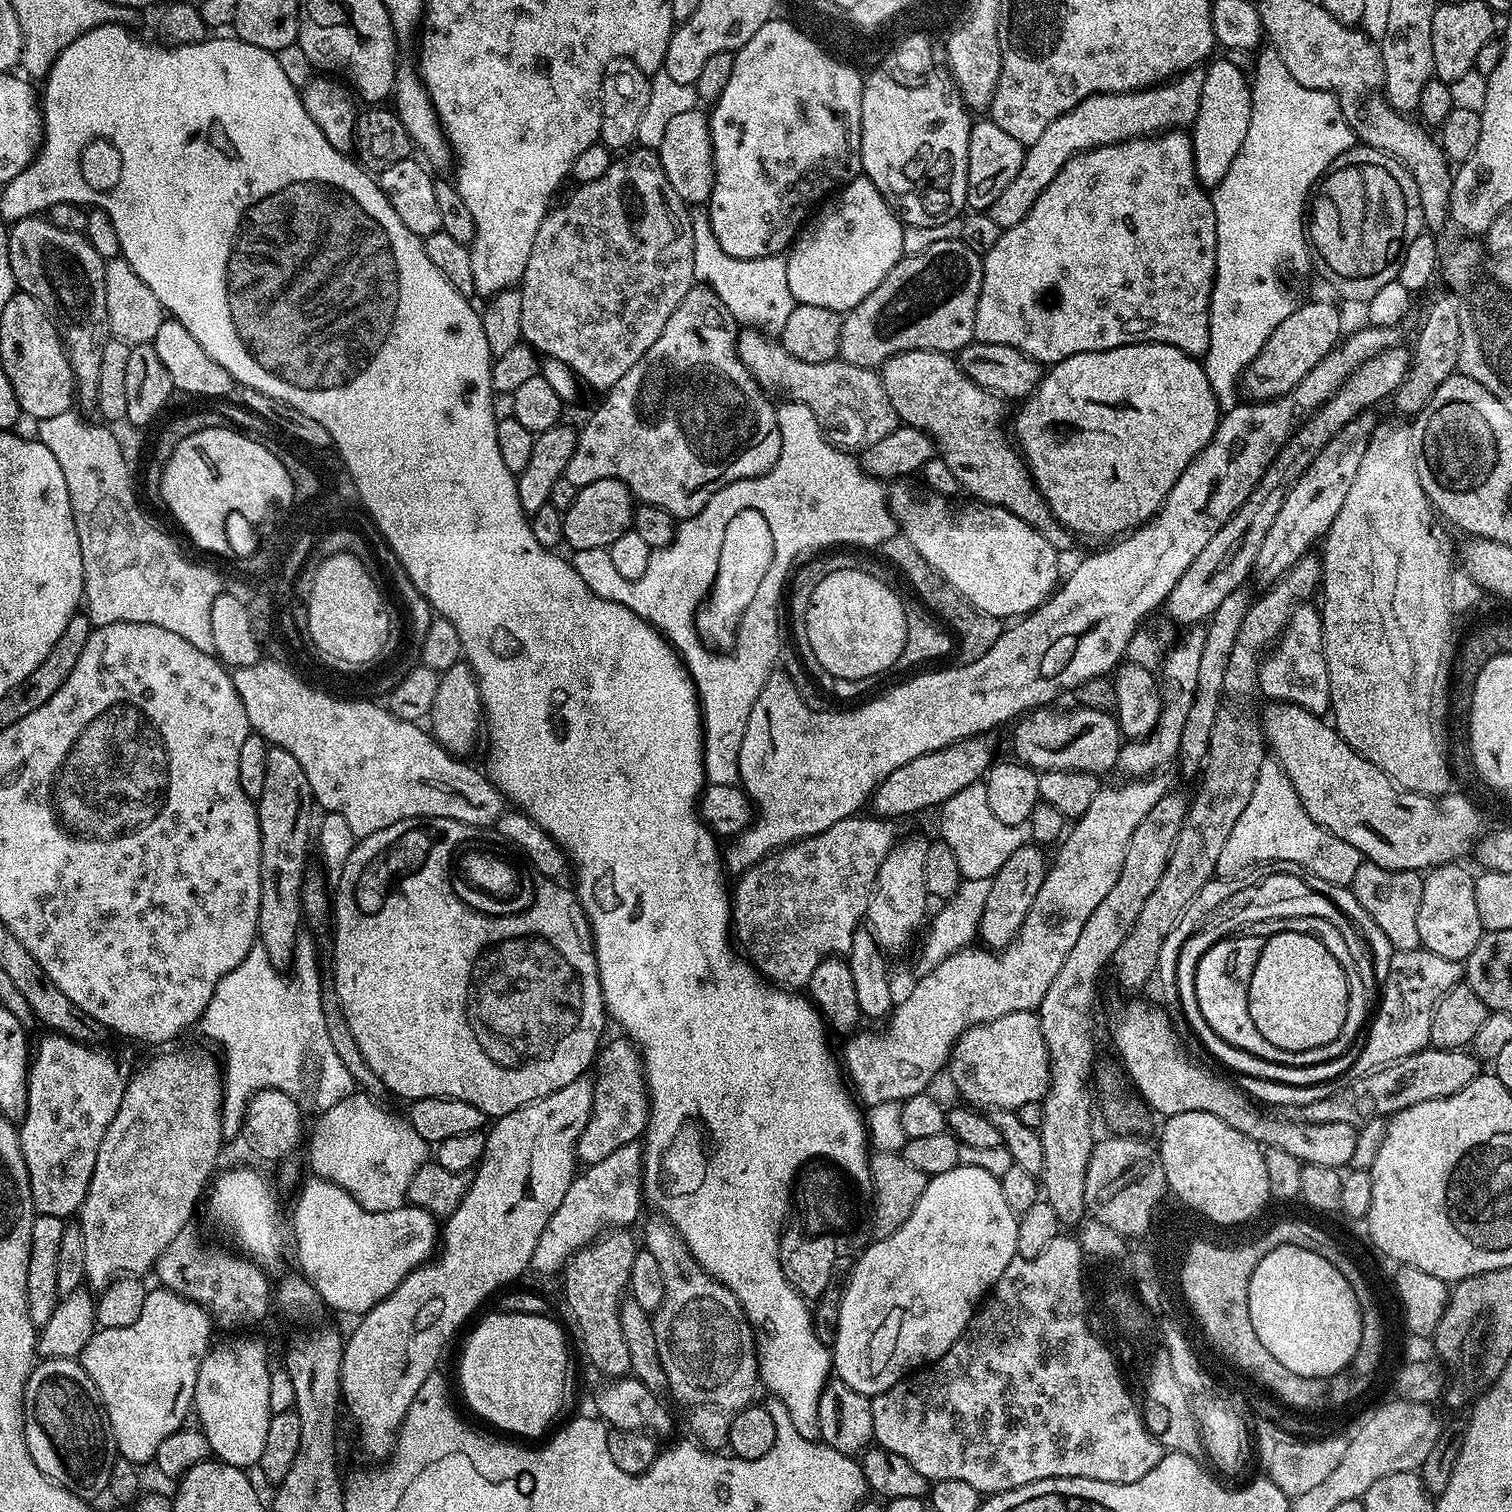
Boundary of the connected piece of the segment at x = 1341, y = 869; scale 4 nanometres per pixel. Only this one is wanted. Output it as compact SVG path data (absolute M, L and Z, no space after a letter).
M1276 758L1265 759L1254 786L1254 794L1230 834L1228 852L1240 852L1240 860L1244 864L1256 864L1259 860L1281 860L1284 863L1281 865L1299 866L1318 878L1347 886L1351 885L1362 863L1360 852L1350 846L1350 842L1342 842L1342 838L1330 834L1318 826L1310 814L1306 814L1290 778Z

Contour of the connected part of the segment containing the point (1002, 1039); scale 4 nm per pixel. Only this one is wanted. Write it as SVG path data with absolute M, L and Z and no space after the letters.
M1035 1011L1006 1014L964 1032L952 1048L951 1072L957 1090L969 1100L965 1101L984 1110L1015 1110L1026 1102L1043 1101L1048 1094L1052 1070L1039 1015Z

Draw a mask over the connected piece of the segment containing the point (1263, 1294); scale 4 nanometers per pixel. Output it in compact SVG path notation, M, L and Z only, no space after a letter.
M1295 1242L1283 1244L1282 1247L1268 1252L1262 1262L1258 1264L1252 1275L1251 1284L1248 1287L1248 1305L1250 1306L1250 1320L1254 1322L1254 1330L1258 1334L1258 1338L1262 1338L1262 1346L1266 1346L1266 1350L1270 1350L1270 1354L1274 1354L1274 1358L1278 1358L1278 1362L1282 1362L1282 1366L1294 1370L1294 1374L1335 1378L1356 1357L1356 1351L1359 1350L1360 1343L1362 1342L1364 1313L1360 1310L1360 1300L1356 1296L1356 1291L1352 1289L1352 1283L1326 1258L1322 1258L1305 1248L1299 1248Z

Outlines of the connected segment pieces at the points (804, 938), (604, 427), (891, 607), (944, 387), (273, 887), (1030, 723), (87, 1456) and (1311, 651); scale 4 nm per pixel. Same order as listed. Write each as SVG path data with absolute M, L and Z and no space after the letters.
M857 814L846 818L842 822L834 822L834 826L830 826L830 830L822 830L822 834L811 836L805 840L800 840L796 844L789 844L787 848L780 849L767 856L765 860L761 860L755 867L749 868L747 872L739 877L740 880L734 884L734 899L732 902L732 922L734 925L734 936L738 941L739 947L744 947L743 955L754 965L757 972L764 977L765 980L785 989L800 990L807 985L809 979L814 974L814 970L818 970L818 966L828 956L843 957L852 949L854 942L854 934L857 928L861 927L862 921L868 915L868 903L872 901L872 894L876 886L876 879L880 873L880 867L886 857L891 855L893 849L898 843L898 835L896 836L896 828L891 819L877 818L875 815Z
M707 286L691 288L684 301L678 306L678 310L674 310L674 314L670 316L670 322L666 322L666 330L662 330L658 342L654 342L654 346L650 346L650 350L642 354L637 364L630 366L630 370L626 370L626 374L607 393L608 398L589 418L588 425L584 429L582 427L579 429L574 458L570 460L570 466L564 471L564 479L569 480L577 489L584 488L590 482L598 482L602 478L621 480L632 491L633 497L639 498L643 503L653 504L655 508L666 510L673 518L687 518L697 516L710 502L710 498L718 494L718 490L739 480L749 480L751 476L760 476L770 471L778 462L783 446L782 434L776 417L777 405L772 404L773 397L761 388L752 376L752 371L740 361L740 354L736 349L737 339L738 321L732 317L730 310L722 302L722 298L714 294Z
M844 569L823 579L810 598L806 611L806 626L809 627L810 648L834 678L871 681L872 676L880 676L887 668L896 664L896 659L905 655L908 647L908 614L906 604L900 601L891 583L872 577L862 570Z
M929 348L900 352L892 356L882 365L882 379L897 417L907 427L920 428L935 440L939 455L944 455L945 466L960 479L961 486L972 495L969 497L1010 510L1010 514L1034 526L1034 530L1043 534L1057 550L1065 550L1064 548L1071 546L1072 540L1074 541L1073 533L1069 532L1048 508L1048 502L1036 487L1036 481L1028 471L1023 455L1010 439L1009 429L1008 432L1004 429L1005 401L1000 396L978 386L978 382L971 380L949 353L932 352Z
M275 746L268 749L266 786L258 798L260 813L260 873L262 874L262 898L260 899L259 941L267 949L272 963L291 965L296 945L301 939L300 920L305 919L302 906L304 874L310 867L308 843L314 840L312 808L314 801L310 790L310 778L302 770L298 758L290 750Z
M1041 706L1015 721L1012 752L1017 761L1040 772L1066 770L1101 774L1120 763L1122 733L1120 721L1111 711L1071 706L1059 712L1056 706Z
M41 1359L33 1367L24 1386L24 1437L30 1458L34 1458L34 1466L38 1466L38 1470L42 1470L42 1474L49 1476L55 1484L70 1489L75 1496L81 1496L89 1502L95 1501L95 1496L105 1495L109 1491L118 1453L112 1443L112 1433L104 1415L104 1403L98 1386L94 1378L86 1374L79 1359Z
M1305 602L1292 612L1288 627L1278 643L1267 653L1260 669L1260 682L1258 685L1261 693L1265 692L1272 702L1283 702L1304 708L1307 712L1324 714L1332 707L1332 695L1330 694L1330 674L1328 662L1324 650L1324 618L1319 607L1315 603Z

